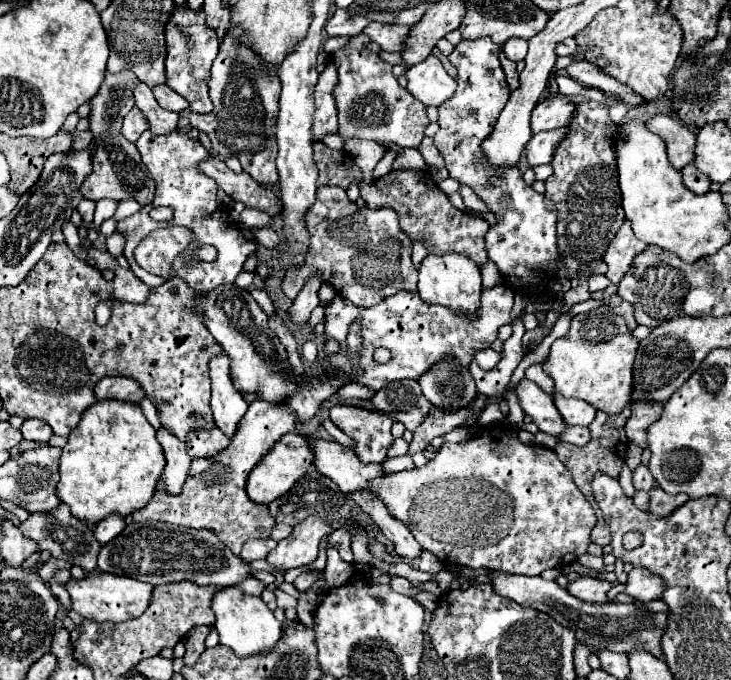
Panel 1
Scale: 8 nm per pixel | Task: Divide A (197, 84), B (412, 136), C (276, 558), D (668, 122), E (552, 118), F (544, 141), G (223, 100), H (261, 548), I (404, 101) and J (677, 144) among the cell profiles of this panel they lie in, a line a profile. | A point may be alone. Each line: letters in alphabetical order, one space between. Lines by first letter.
A
B I
C
D J
E
F
G
H

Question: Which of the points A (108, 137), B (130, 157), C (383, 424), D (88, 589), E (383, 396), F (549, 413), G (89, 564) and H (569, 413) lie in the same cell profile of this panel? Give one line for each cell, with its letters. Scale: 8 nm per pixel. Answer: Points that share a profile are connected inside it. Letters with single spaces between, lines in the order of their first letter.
A B
C
D
E
F
G
H

